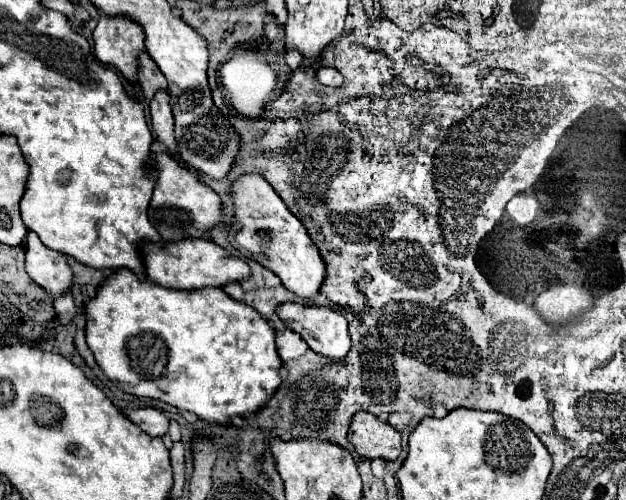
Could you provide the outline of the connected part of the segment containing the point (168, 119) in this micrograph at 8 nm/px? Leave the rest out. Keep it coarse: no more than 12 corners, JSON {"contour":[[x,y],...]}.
{"contour":[[159,90],[151,100],[155,138],[173,156],[179,148],[169,94]]}

